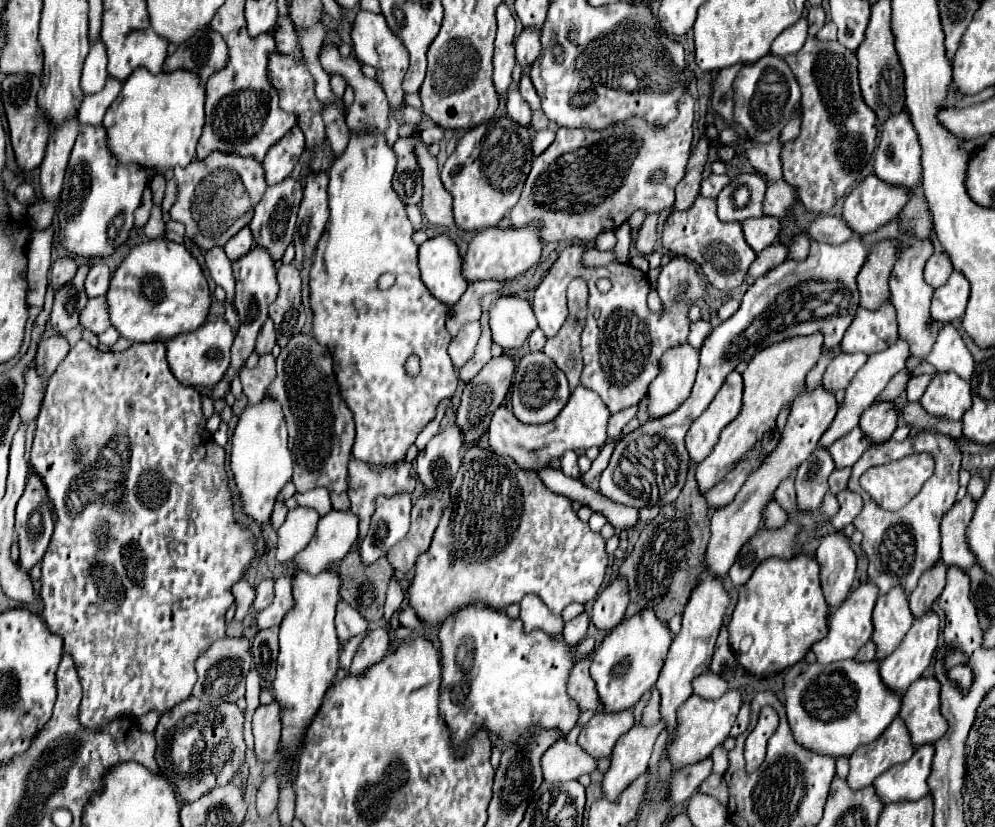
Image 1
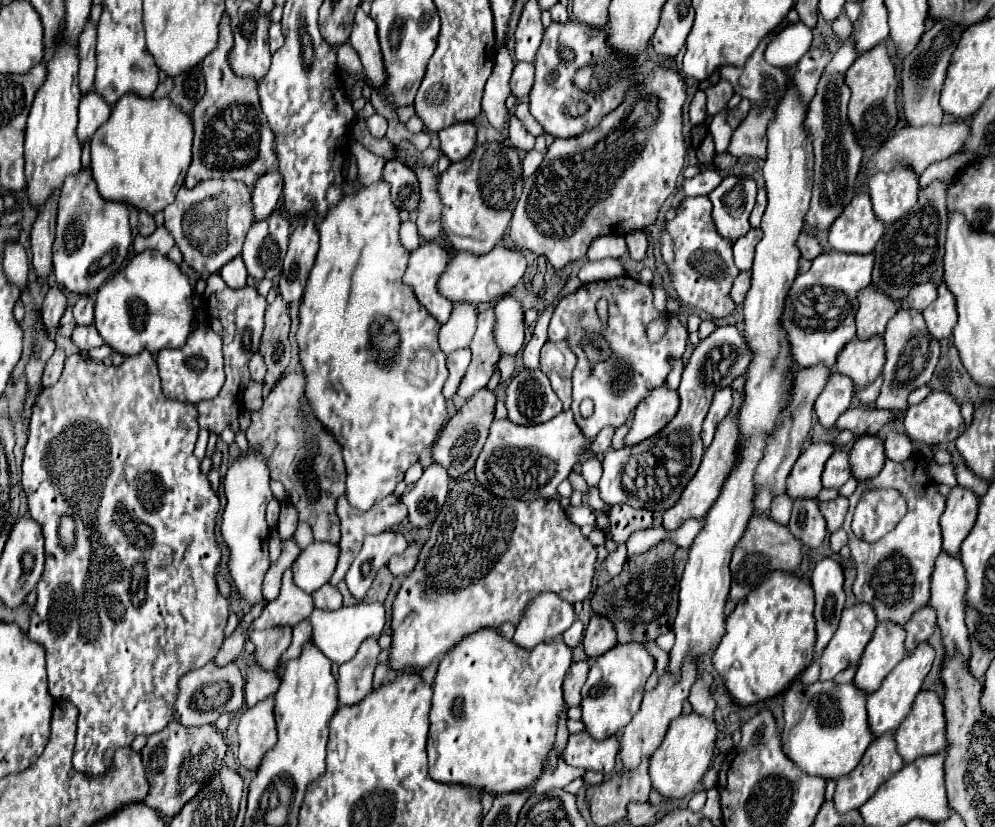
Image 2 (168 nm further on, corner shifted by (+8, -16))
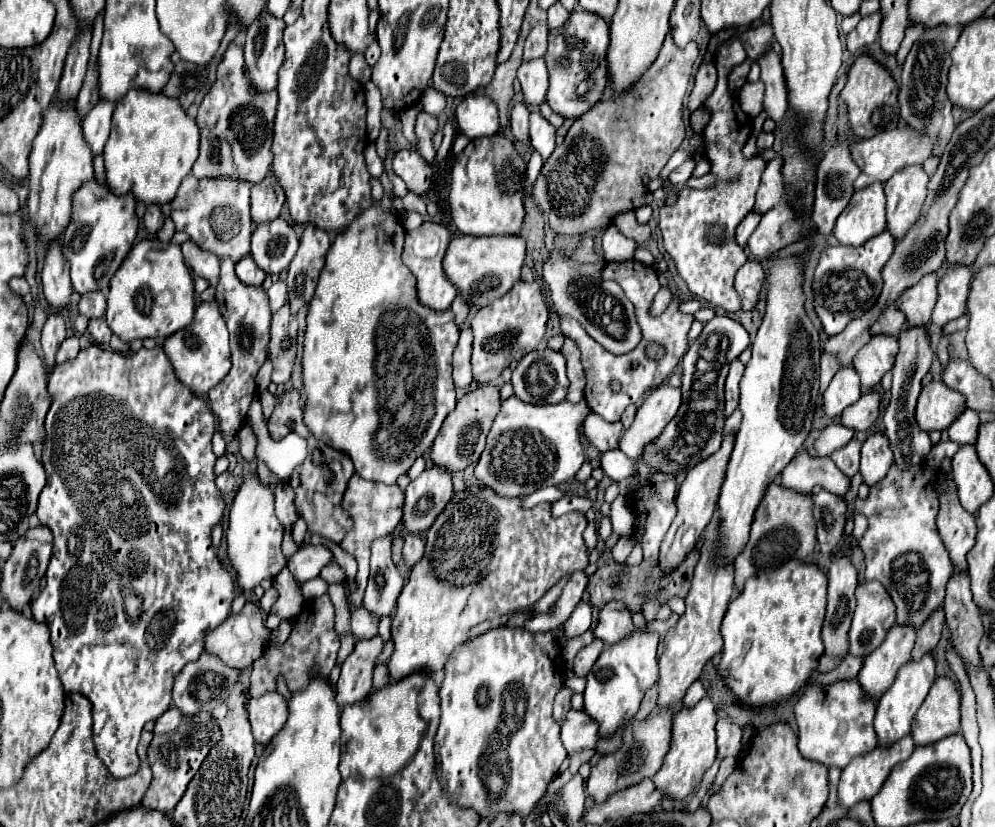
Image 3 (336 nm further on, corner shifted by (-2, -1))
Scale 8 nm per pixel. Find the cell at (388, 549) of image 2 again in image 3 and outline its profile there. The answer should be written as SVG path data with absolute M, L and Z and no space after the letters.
M393 535L375 541L371 551L371 573L363 603L365 609L377 619L393 613L397 597L405 585L405 579L391 561L391 541Z

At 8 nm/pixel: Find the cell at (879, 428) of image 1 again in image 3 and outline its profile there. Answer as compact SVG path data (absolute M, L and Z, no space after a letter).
M883 433L871 435L861 447L861 477L869 487L879 483L893 465L893 453Z

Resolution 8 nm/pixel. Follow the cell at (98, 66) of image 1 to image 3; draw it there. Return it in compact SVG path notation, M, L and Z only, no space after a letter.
M99 101L83 121L83 137L85 137L87 145L91 147L93 155L103 153L103 145L105 145L109 131L111 131L113 109L115 109L115 103Z

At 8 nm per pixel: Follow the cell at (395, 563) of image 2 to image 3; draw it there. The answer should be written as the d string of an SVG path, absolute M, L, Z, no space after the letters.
M407 533L405 545L403 545L403 561L409 569L423 557L423 551L425 551L425 541L419 535Z

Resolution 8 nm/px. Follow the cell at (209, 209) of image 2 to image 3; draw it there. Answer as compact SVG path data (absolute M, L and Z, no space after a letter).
M187 175L171 201L171 219L177 231L187 233L199 247L215 253L219 259L229 257L233 263L249 255L253 221L249 215L249 183L221 179L195 179Z

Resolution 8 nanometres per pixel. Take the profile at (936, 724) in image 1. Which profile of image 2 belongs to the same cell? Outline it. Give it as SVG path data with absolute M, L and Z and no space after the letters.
M919 692L909 716L895 732L895 742L905 764L947 748L945 712L935 692Z

